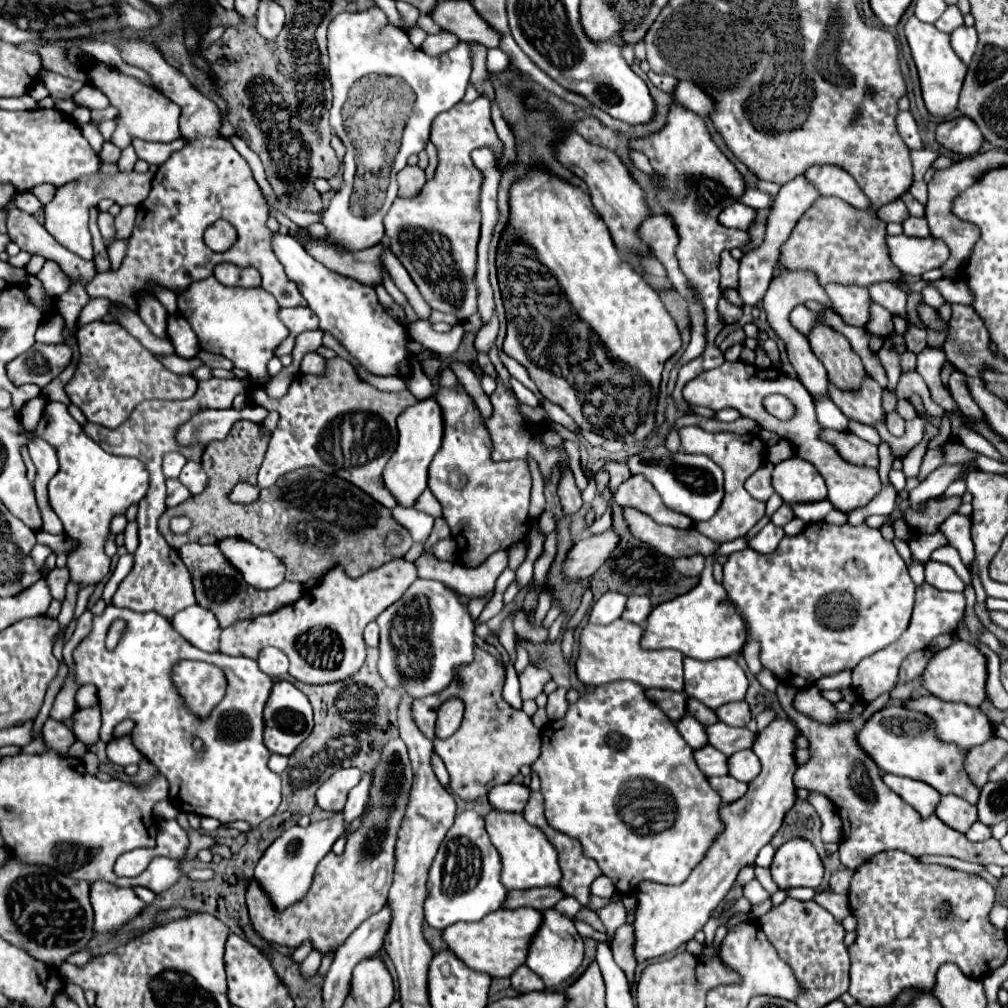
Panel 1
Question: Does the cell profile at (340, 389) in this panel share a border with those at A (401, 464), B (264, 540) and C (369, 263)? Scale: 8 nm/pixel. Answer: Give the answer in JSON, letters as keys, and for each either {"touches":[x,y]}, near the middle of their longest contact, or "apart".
{"A":{"touches":[392,454]},"B":{"touches":[337,476]},"C":"apart"}

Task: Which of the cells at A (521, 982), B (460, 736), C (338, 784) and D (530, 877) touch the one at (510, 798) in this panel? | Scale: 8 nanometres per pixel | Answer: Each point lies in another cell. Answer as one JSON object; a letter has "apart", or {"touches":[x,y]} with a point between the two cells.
{"A":"apart","B":{"touches":[497,784]},"C":"apart","D":{"touches":[506,811]}}

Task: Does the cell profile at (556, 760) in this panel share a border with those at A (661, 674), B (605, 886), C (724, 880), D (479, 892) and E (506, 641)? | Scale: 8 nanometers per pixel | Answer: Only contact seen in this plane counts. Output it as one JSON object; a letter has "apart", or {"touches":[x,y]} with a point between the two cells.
{"A":{"touches":[623,680]},"B":{"touches":[611,881]},"C":{"touches":[695,865]},"D":"apart","E":"apart"}

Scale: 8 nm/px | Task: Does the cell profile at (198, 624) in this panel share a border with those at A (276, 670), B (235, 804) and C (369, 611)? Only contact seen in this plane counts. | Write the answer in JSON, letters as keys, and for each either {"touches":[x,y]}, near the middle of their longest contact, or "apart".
{"A":"apart","B":{"touches":[189,641]},"C":{"touches":[218,638]}}

